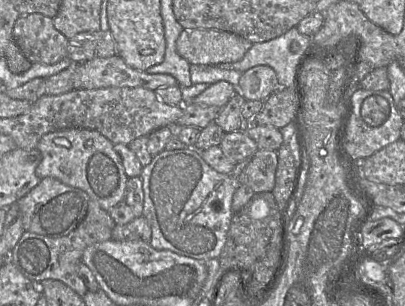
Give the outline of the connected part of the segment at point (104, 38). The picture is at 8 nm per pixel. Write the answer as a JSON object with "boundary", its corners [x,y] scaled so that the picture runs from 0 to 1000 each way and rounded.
{"boundary":[[[272,98],[200,105],[168,131],[165,190],[180,206],[281,180],[286,180],[286,144]]]}

